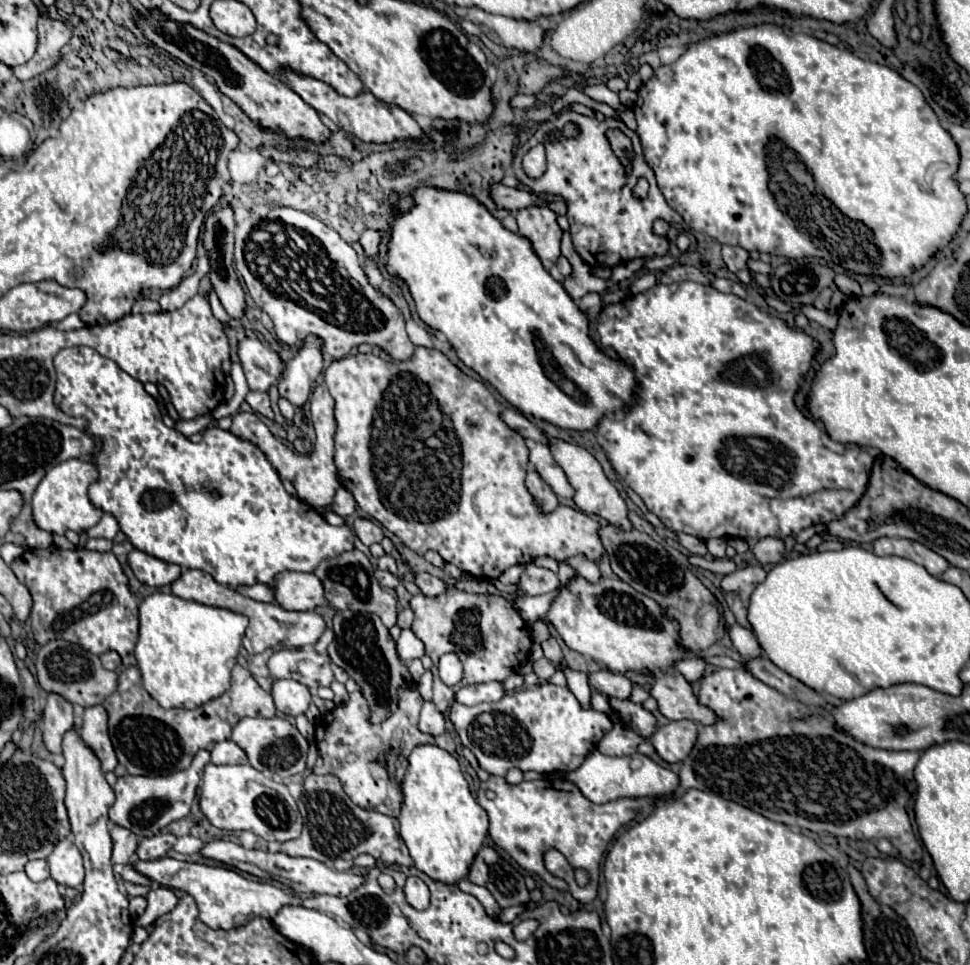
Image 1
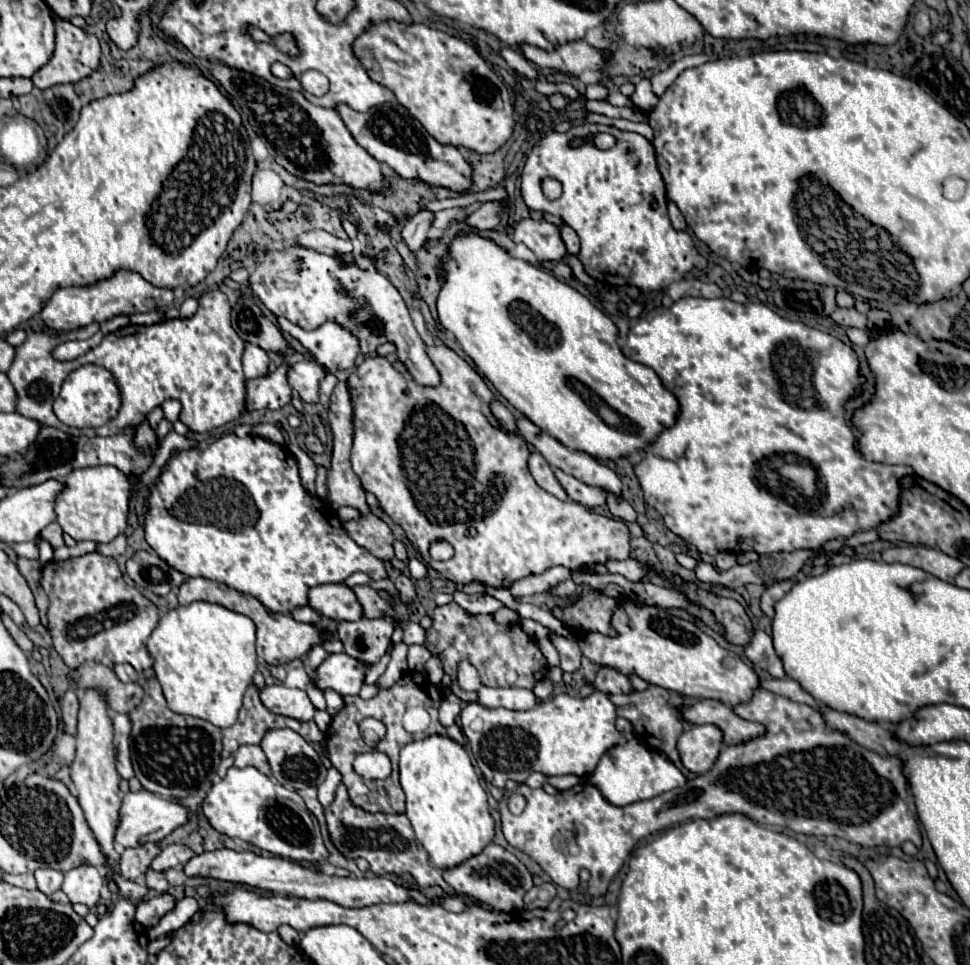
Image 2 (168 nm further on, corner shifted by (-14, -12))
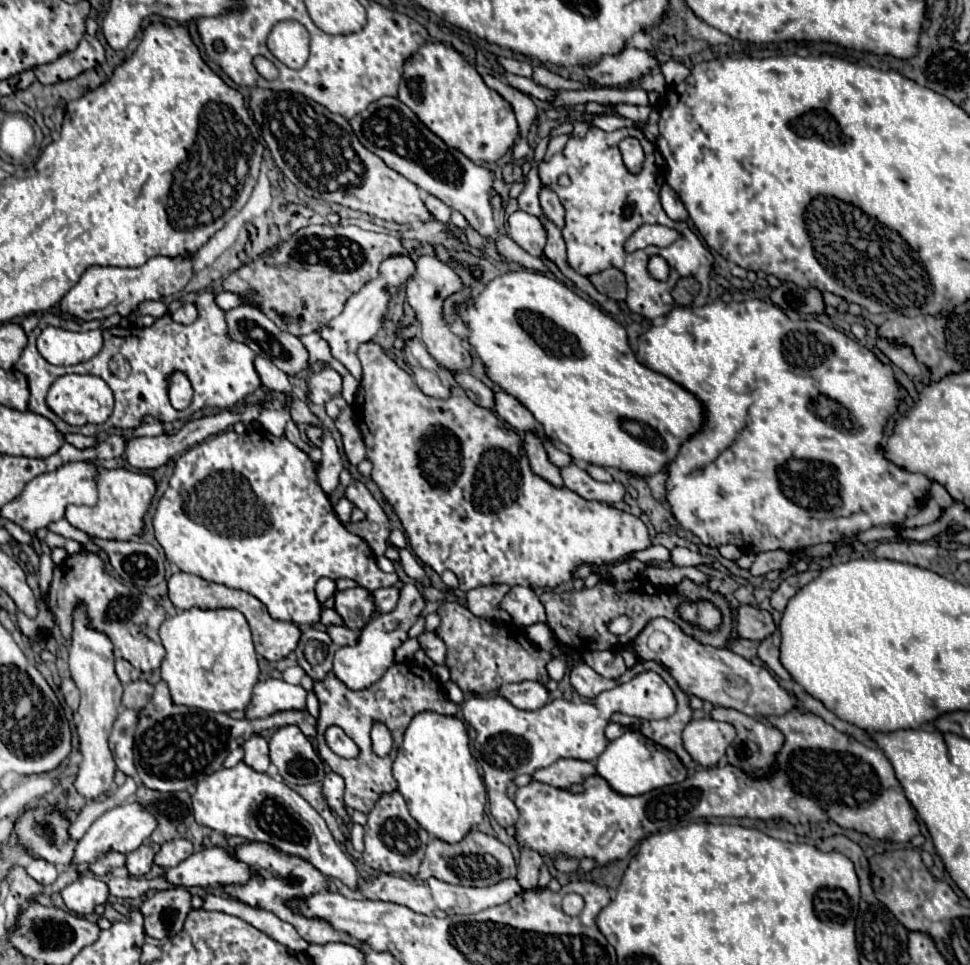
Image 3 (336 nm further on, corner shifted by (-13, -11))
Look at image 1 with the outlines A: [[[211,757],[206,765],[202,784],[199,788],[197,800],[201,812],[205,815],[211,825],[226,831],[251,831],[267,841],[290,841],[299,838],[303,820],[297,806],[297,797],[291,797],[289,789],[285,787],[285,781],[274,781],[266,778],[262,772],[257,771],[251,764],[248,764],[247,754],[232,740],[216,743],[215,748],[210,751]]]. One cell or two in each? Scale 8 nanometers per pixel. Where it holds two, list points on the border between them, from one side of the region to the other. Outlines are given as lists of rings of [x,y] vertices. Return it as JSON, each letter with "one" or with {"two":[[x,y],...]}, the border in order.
{"A":{"two":[[211,762],[215,764],[247,764]]}}

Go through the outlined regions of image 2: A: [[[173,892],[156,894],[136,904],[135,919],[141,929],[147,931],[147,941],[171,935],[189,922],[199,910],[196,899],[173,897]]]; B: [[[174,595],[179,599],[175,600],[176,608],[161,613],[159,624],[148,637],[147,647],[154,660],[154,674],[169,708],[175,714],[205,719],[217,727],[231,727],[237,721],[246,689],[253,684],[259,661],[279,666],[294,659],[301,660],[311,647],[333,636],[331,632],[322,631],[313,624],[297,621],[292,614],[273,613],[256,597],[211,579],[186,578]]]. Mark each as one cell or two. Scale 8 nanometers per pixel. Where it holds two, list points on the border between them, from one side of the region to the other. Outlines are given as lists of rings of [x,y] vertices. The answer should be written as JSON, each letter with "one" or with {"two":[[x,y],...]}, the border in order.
{"A":{"two":[[179,897],[170,911],[154,926],[145,929]]},"B":{"two":[[177,605],[204,600],[244,614],[254,624],[255,653],[259,660]]}}

